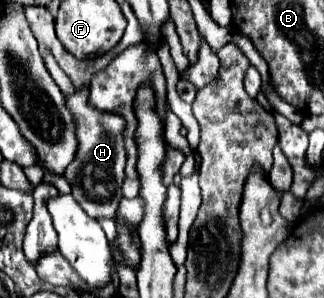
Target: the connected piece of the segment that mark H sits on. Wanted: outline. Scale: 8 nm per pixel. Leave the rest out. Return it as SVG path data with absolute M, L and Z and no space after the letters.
M80 90L68 96L68 108L72 110L78 122L78 140L80 150L76 160L66 168L64 178L72 186L74 200L82 206L82 210L92 216L94 220L108 218L118 222L118 206L122 200L122 180L124 180L124 164L126 164L126 150L124 150L124 120L110 112L100 112L88 104L88 90Z

